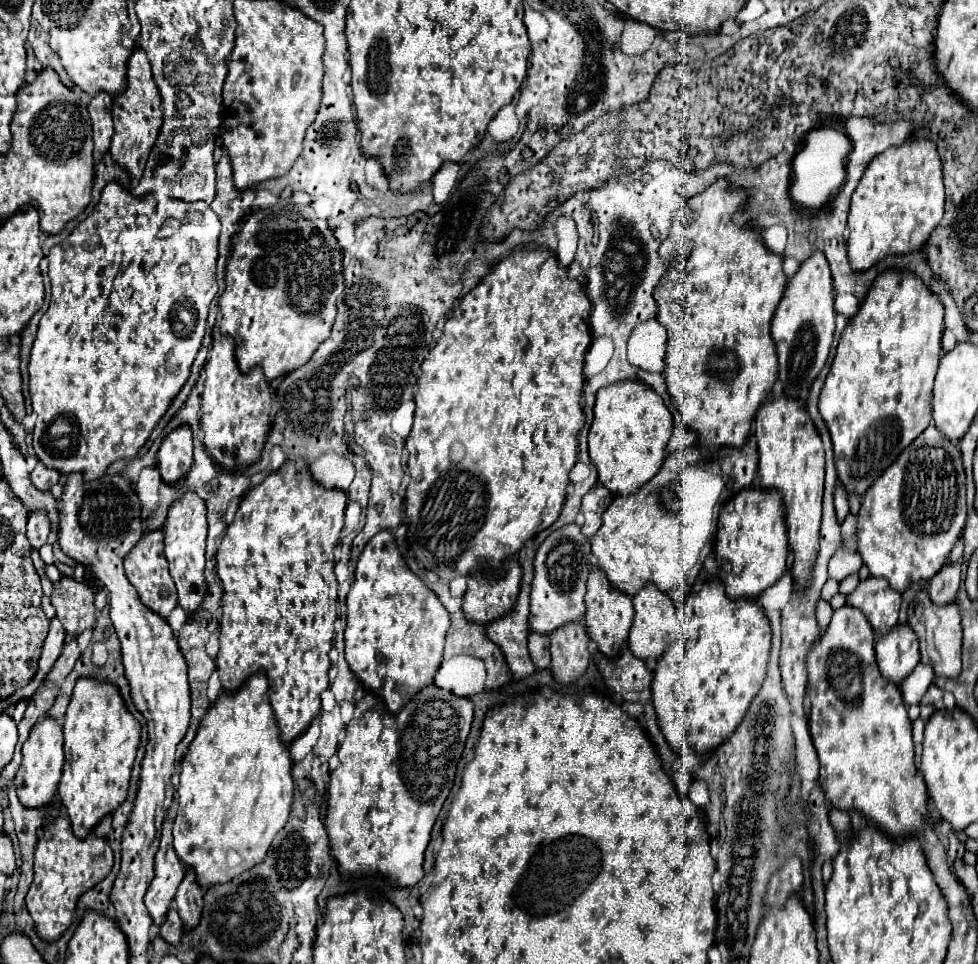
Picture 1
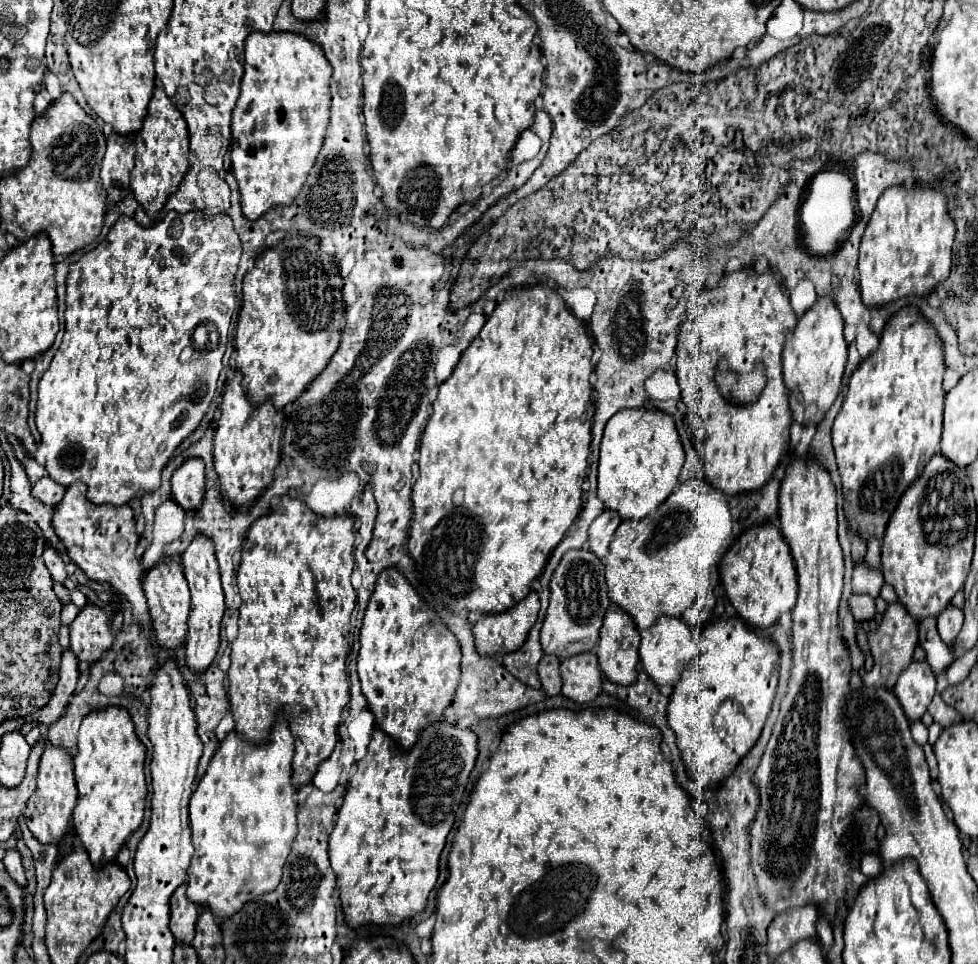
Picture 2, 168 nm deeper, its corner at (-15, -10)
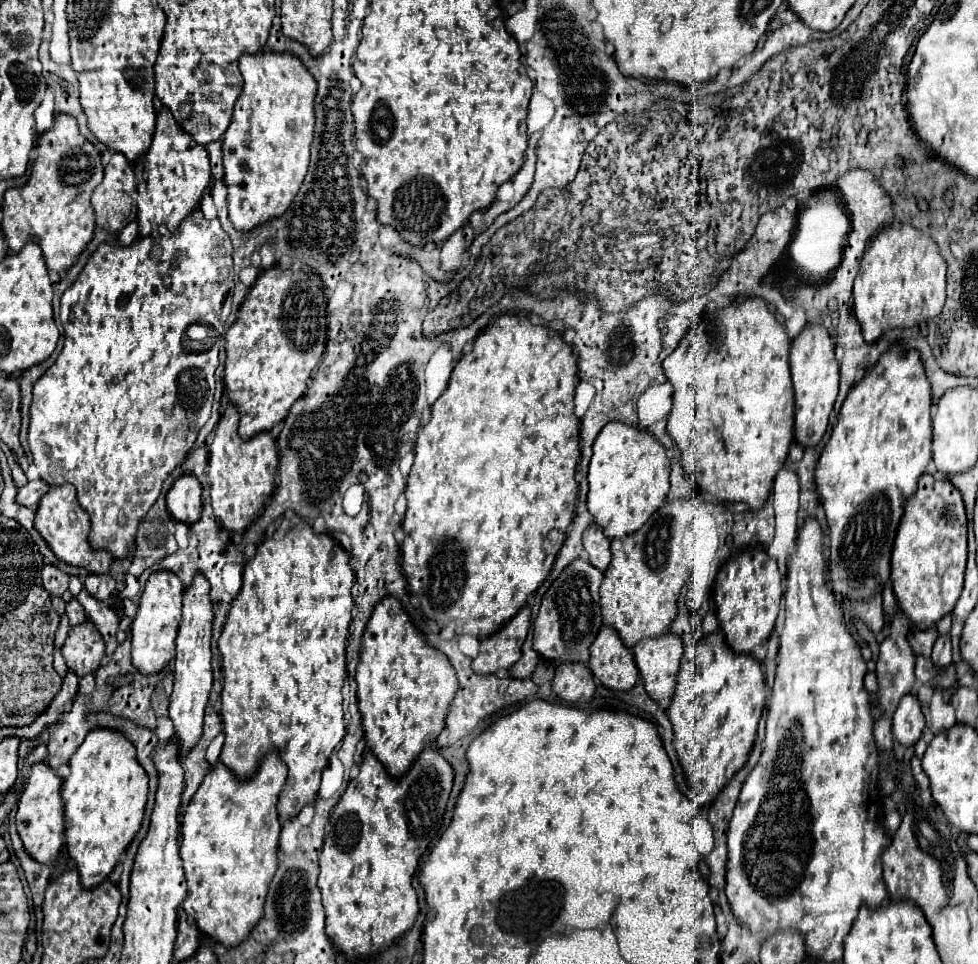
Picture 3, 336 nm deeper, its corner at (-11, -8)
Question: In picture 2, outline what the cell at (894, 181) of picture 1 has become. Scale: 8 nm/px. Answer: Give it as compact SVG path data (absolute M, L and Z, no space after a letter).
M893 188L891 192L885 192L881 198L879 198L879 204L867 224L867 230L863 234L863 240L861 240L861 248L859 248L859 276L861 276L861 282L859 282L859 290L861 290L861 298L863 298L863 304L867 308L881 308L885 304L891 304L903 296L929 296L939 284L943 284L951 272L951 250L953 250L953 238L955 238L955 224L953 220L947 216L947 208L945 208L945 202L943 200L943 194L941 192L931 192L931 188Z

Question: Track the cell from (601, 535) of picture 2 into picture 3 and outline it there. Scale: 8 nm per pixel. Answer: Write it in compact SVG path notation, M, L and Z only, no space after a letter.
M591 524L585 530L585 534L583 534L583 548L587 550L589 562L595 568L605 570L609 566L609 562L611 562L611 550L609 550L609 540L603 534L603 528L601 526Z

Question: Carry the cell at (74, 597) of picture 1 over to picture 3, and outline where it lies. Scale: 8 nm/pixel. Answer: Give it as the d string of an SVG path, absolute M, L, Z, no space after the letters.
M85 620L83 624L71 628L63 644L63 656L67 660L69 670L73 670L77 676L91 674L99 668L103 654L105 654L103 636L97 632L91 620Z

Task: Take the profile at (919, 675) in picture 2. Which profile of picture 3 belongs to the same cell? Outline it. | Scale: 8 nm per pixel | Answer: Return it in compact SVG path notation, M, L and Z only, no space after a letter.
M917 694L903 696L893 716L895 740L903 746L915 744L921 738L923 728L925 728L925 716L923 716Z

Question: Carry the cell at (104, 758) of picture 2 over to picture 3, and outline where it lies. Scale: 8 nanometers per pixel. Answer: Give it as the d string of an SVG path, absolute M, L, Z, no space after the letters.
M93 728L69 760L71 774L63 782L65 838L85 888L97 886L115 868L143 822L147 772L135 758L135 746L113 728Z

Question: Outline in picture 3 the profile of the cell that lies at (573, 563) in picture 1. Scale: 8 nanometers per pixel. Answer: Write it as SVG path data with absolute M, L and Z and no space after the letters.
M577 558L571 562L563 574L545 592L537 620L533 622L533 648L539 656L563 664L563 662L587 662L589 646L601 628L599 610L599 588L603 582L603 572L591 566L591 562Z

